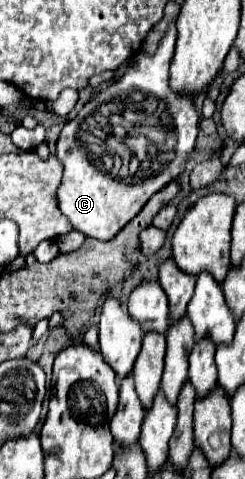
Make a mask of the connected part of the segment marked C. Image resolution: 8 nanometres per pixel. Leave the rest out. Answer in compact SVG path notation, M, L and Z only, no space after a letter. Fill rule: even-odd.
M169 29L169 31L165 33L165 37L161 39L161 43L159 43L155 55L149 56L143 55L143 53L137 55L137 53L135 53L132 59L134 65L129 67L129 71L127 71L115 85L107 87L107 89L101 91L95 99L91 99L91 101L79 111L79 115L77 115L71 123L67 123L67 125L63 127L63 131L61 131L61 135L59 135L57 143L55 143L53 155L55 155L55 157L61 161L61 165L63 165L63 179L61 179L61 185L59 185L59 189L57 189L59 209L61 209L61 213L69 219L69 223L73 225L73 229L75 229L75 231L81 231L81 233L87 235L87 237L93 237L93 239L99 239L99 241L109 241L109 239L113 239L113 237L141 211L141 207L149 201L149 197L151 197L153 193L157 193L157 191L163 189L169 181L173 181L175 177L181 175L181 171L185 169L187 159L189 159L191 153L193 153L195 139L197 139L197 131L199 131L197 111L195 111L193 101L191 101L189 97L181 97L181 95L177 95L175 91L169 89L169 70L171 59L173 59L173 51L175 51L175 39L177 39L177 31L175 31L175 29ZM121 149L125 149L125 151L123 151L125 157L131 155L127 163L121 163L121 161L123 161L123 159L121 159Z

